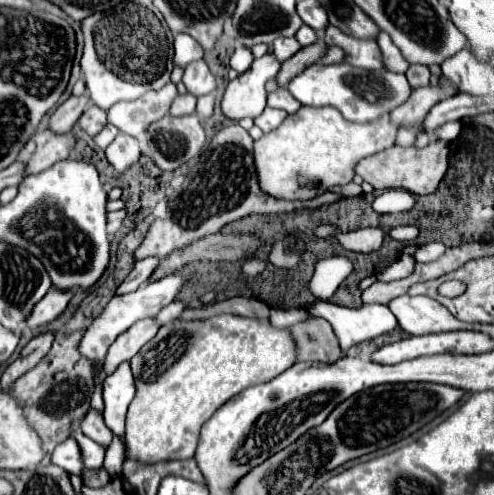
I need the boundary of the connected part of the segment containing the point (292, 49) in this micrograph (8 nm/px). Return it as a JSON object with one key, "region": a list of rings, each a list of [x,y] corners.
{"region":[[[277,38],[275,42],[273,42],[273,54],[277,56],[277,60],[279,62],[285,62],[287,58],[291,58],[301,46],[299,46],[299,42],[295,40],[295,38]]]}

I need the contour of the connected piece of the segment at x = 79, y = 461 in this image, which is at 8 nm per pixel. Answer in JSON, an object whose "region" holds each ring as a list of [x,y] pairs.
{"region":[[[69,436],[65,442],[61,442],[55,448],[55,452],[51,456],[51,462],[57,464],[57,466],[61,466],[63,470],[67,470],[69,474],[77,474],[77,476],[83,478],[83,470],[85,470],[85,466],[83,466],[83,454],[81,454],[75,438]]]}

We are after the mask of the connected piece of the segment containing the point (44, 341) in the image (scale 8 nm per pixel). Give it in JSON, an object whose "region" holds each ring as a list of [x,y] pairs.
{"region":[[[43,334],[33,338],[19,354],[19,358],[15,362],[11,362],[3,376],[1,376],[1,388],[5,392],[11,390],[11,386],[15,384],[15,378],[21,378],[23,374],[27,374],[27,370],[33,370],[39,360],[43,360],[43,356],[51,350],[51,342],[53,342],[53,334]]]}

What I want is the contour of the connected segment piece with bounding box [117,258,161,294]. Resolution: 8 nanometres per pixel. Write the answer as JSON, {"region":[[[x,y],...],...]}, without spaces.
{"region":[[[143,258],[143,260],[137,260],[133,272],[127,276],[127,280],[117,288],[117,294],[125,294],[125,292],[133,292],[137,290],[141,284],[145,284],[151,274],[157,270],[157,266],[161,264],[159,258]]]}

